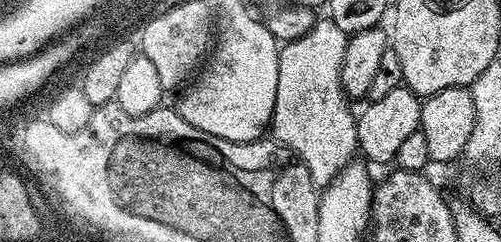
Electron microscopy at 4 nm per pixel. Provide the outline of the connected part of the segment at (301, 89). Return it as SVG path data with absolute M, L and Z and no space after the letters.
M322 16L307 34L285 43L278 52L272 134L274 130L273 137L297 155L322 184L336 177L359 153L356 114L350 111L351 103L342 89L347 37L329 17Z

